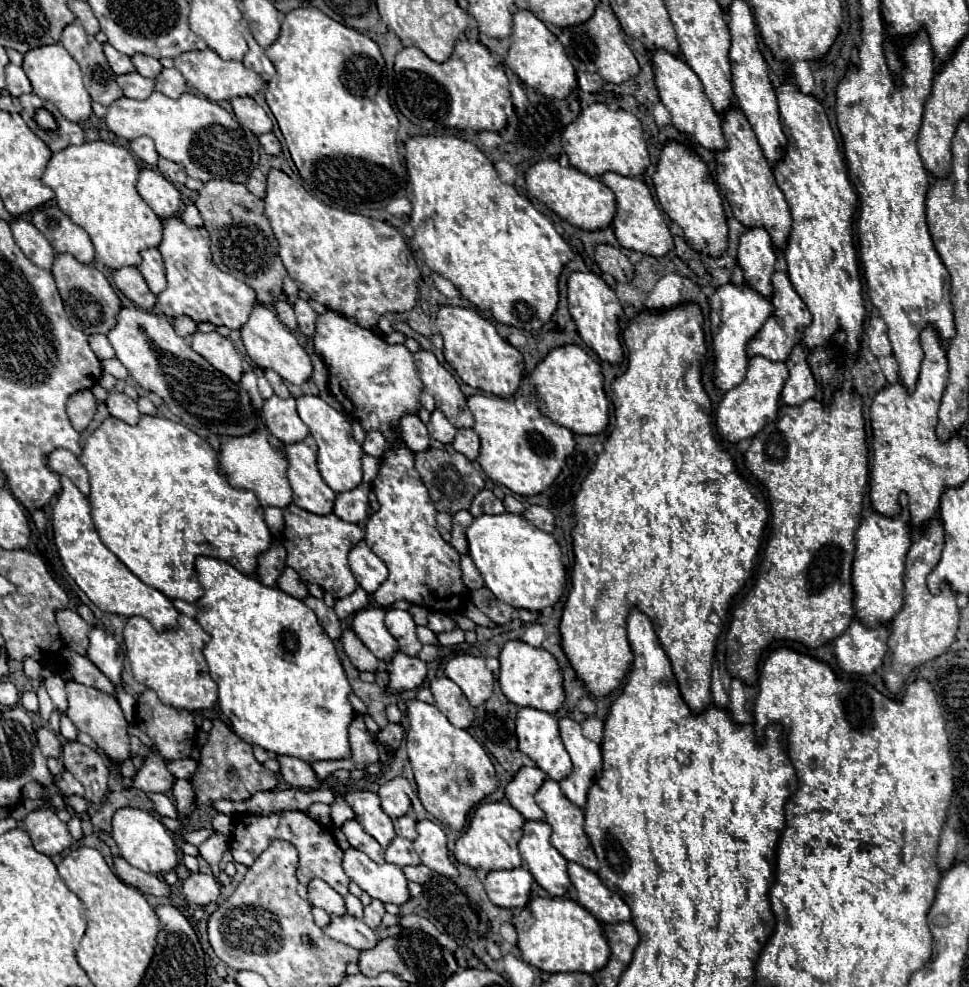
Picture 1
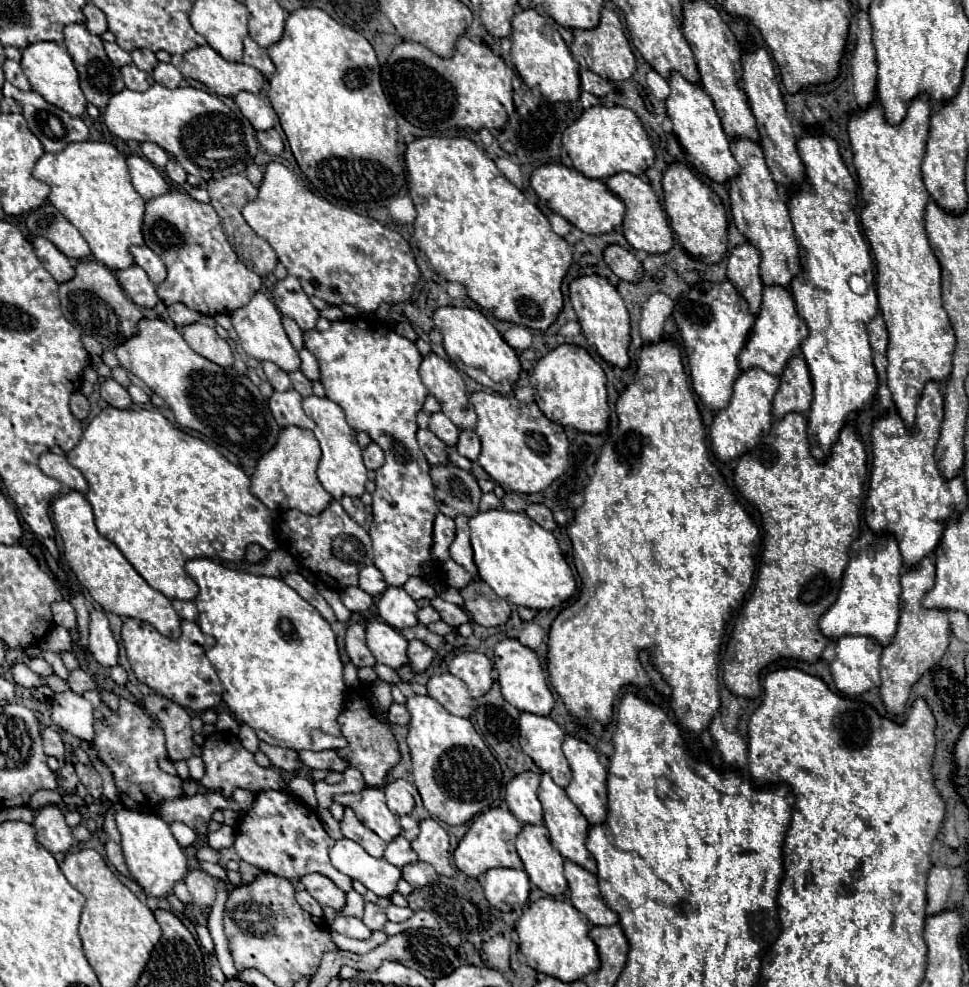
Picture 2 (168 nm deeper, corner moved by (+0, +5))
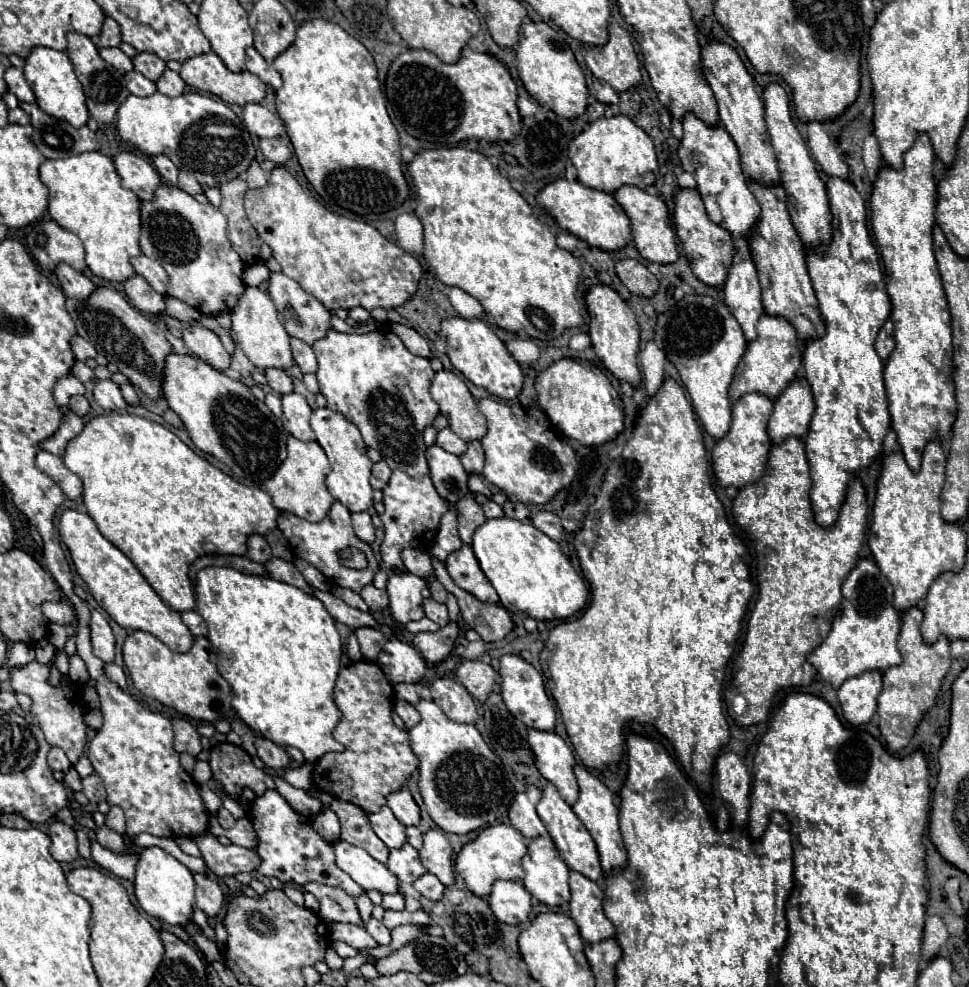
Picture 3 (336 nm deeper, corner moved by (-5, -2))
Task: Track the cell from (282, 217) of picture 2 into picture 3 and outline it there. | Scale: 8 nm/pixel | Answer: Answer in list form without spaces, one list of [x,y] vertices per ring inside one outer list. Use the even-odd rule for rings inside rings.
[[[274,168],[264,188],[248,190],[244,206],[248,220],[256,228],[258,236],[270,246],[274,260],[282,266],[282,272],[296,280],[308,294],[316,296],[318,302],[322,302],[328,310],[350,310],[354,306],[362,306],[372,312],[374,308],[396,308],[410,300],[418,288],[418,282],[422,278],[422,266],[412,254],[386,240],[370,224],[326,210],[310,191],[296,182],[296,178],[284,168]]]

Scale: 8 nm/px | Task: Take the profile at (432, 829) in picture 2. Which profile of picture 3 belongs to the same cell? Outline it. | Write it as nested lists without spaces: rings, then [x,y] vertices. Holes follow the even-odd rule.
[[[430,830],[424,834],[424,848],[420,850],[422,864],[432,872],[444,886],[454,884],[452,870],[452,848],[442,830]]]

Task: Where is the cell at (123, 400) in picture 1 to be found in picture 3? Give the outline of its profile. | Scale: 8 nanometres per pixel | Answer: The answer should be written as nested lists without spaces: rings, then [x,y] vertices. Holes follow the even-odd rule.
[[[98,380],[96,386],[94,386],[94,402],[98,406],[102,406],[104,410],[112,410],[112,412],[118,412],[118,410],[124,410],[126,408],[126,402],[120,394],[120,388],[112,382],[112,380]]]

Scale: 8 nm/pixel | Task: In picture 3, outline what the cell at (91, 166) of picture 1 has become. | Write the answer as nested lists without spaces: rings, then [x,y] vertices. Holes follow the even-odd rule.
[[[100,152],[44,160],[40,166],[40,180],[50,190],[50,218],[82,240],[90,272],[108,282],[124,282],[132,278],[134,268],[130,258],[140,254],[140,200],[132,190],[120,184],[114,162]]]

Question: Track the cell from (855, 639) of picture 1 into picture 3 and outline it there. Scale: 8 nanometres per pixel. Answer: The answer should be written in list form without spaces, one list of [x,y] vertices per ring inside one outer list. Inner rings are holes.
[[[874,670],[860,678],[850,678],[838,690],[842,714],[848,724],[862,726],[876,714],[876,698],[882,690],[882,672]]]

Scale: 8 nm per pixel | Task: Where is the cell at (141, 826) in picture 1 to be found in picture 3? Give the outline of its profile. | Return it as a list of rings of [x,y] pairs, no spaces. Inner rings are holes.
[[[144,848],[140,852],[140,860],[136,866],[136,898],[140,908],[166,924],[186,926],[194,912],[194,878],[192,872],[180,864],[174,856],[164,852],[162,848]]]

